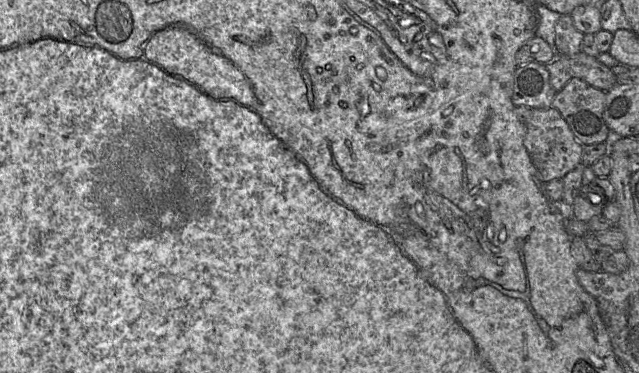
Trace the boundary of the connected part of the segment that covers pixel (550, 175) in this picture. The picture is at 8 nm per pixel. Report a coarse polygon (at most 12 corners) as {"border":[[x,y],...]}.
{"border":[[553,106],[532,109],[524,145],[544,183],[581,163],[584,145]]}

